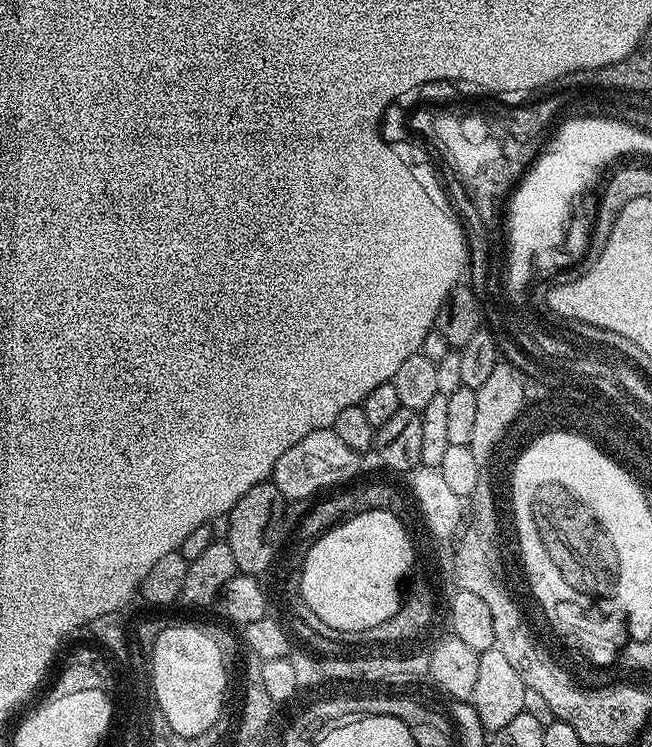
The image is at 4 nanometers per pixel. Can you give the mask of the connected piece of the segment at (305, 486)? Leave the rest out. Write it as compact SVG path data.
M323 428L314 430L314 434L306 434L302 442L294 442L294 446L290 446L290 450L286 450L286 454L282 454L278 462L274 462L270 480L278 486L285 501L308 499L311 501L325 490L332 490L355 481L359 477L356 475L360 472L360 460L362 460L361 453L350 450L350 446L346 446L346 442L342 442L342 438L338 438L338 434L334 434L331 428Z

